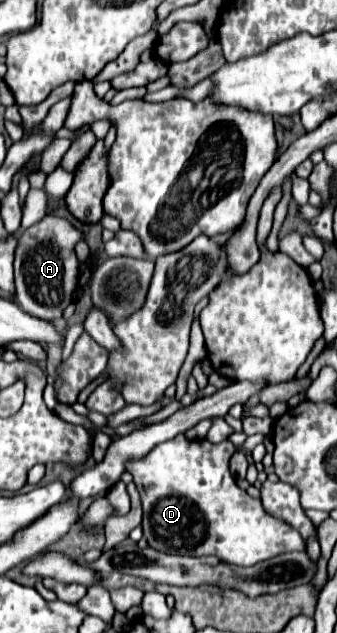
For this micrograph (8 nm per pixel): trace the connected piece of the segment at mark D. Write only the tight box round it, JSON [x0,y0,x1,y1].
[127,434,305,566]

